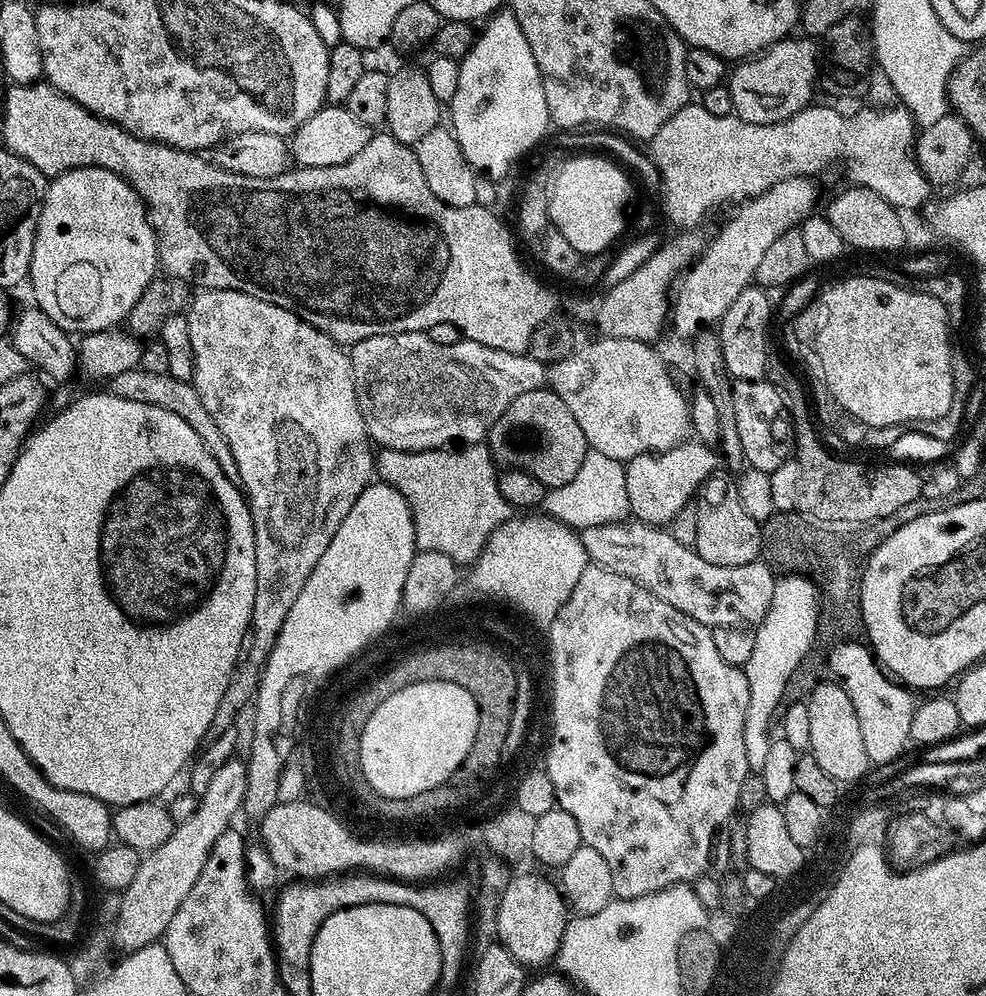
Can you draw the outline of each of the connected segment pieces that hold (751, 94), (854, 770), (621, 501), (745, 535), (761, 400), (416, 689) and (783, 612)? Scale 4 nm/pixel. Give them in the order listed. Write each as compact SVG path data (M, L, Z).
M785 38L765 48L763 52L745 58L727 73L726 87L730 90L732 111L746 122L773 124L789 120L794 114L813 103L812 91L818 88L816 48L811 39Z
M817 683L807 693L806 703L810 710L808 748L814 762L818 762L818 766L822 766L822 770L826 770L830 778L834 778L841 786L847 786L870 772L870 765L866 746L862 743L862 726L858 726L858 714L854 710L854 704L850 702L850 696L841 684L831 683Z
M589 450L586 458L582 458L578 474L574 474L574 478L566 482L566 486L545 491L543 511L575 530L623 521L630 512L624 469L625 465L621 461Z
M713 474L705 480L694 497L696 508L696 553L714 566L746 566L761 555L761 525L746 514L738 498L736 480L733 477Z
M767 379L738 380L732 385L734 398L734 422L738 422L738 438L742 438L742 450L747 467L763 472L773 472L790 459L794 452L792 422L788 410L782 406L782 397Z
M418 681L398 690L376 716L370 717L368 732L362 734L362 771L368 772L368 780L380 788L381 797L391 802L408 802L408 792L428 788L456 768L456 760L460 760L460 756L468 752L468 744L472 744L472 728L476 728L476 708L472 708L472 700L468 700L468 690L450 681Z
M784 574L777 579L774 586L774 598L770 602L770 610L763 620L754 628L754 650L744 663L743 670L746 682L750 686L750 703L747 707L746 721L743 727L746 760L749 771L760 773L767 751L772 741L767 730L772 716L784 700L784 691L795 672L801 671L804 659L817 643L816 628L820 625L822 600L818 589L812 581L804 576Z

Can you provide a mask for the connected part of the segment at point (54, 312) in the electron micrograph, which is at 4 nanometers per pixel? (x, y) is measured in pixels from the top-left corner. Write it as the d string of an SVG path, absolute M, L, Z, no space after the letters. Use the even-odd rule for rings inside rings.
M75 168L55 177L49 183L48 193L44 196L44 205L40 211L38 226L36 227L30 285L32 284L32 296L36 299L33 300L35 307L41 308L50 318L50 322L57 324L63 332L87 334L123 325L127 321L130 310L138 302L138 298L142 298L144 291L152 285L153 280L157 279L159 263L160 245L156 243L156 229L152 227L148 205L121 176L114 174L108 168Z

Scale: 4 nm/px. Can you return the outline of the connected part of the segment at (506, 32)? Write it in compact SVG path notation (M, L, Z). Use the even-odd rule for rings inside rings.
M497 11L487 17L484 26L481 32L479 29L466 55L459 57L458 90L450 101L450 127L458 138L458 146L462 146L462 154L469 166L481 177L500 182L511 170L512 163L519 156L526 155L543 138L544 131L550 128L550 121L546 106L546 90L542 90L538 62L534 62L530 42L526 42L526 34L522 34L522 26L518 26L512 11Z

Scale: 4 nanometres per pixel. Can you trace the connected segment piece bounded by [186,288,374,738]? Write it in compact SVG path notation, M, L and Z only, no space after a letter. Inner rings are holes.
M206 288L197 291L191 297L186 308L188 325L190 326L190 344L194 346L194 374L191 383L195 384L206 410L222 430L222 438L230 446L230 454L234 454L236 476L246 493L248 506L252 510L252 525L256 535L256 589L254 590L254 610L252 611L252 627L250 629L250 643L243 653L242 659L232 672L230 682L226 682L226 691L222 693L222 702L218 702L218 710L214 714L214 722L208 727L208 736L215 738L222 735L226 729L233 727L237 722L236 715L244 707L251 705L256 692L260 689L261 673L272 653L274 642L282 630L282 622L286 622L286 614L290 614L290 606L302 594L302 586L306 586L306 578L318 566L322 554L326 554L326 546L330 546L330 538L338 534L338 526L342 526L342 518L350 514L350 506L358 502L358 494L366 490L374 480L374 444L368 434L368 427L360 409L360 398L356 394L356 382L352 378L351 355L335 340L331 340L326 333L310 326L302 318L298 318L290 310L282 306L274 306L274 302L262 302L262 298L254 298L254 294L246 294L238 290L225 288Z

